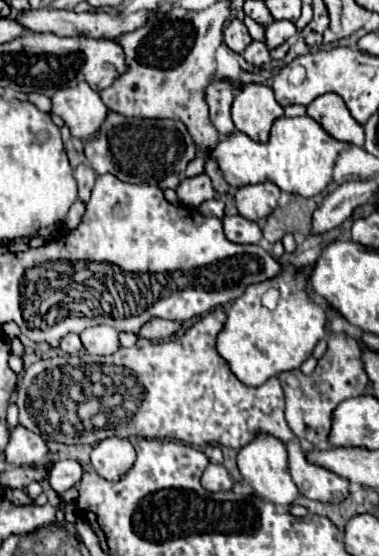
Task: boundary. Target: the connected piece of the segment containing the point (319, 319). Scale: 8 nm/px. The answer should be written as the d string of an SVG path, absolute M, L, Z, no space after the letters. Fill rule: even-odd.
M286 267L280 277L250 285L242 297L238 297L230 311L228 319L218 333L216 351L226 363L230 371L248 387L260 387L270 377L276 377L284 371L298 369L310 355L314 345L326 335L326 313L320 305L316 305L306 291L306 277L312 273L312 267L304 271L296 271L294 267ZM274 287L280 293L278 307L268 311L260 299L262 293Z

